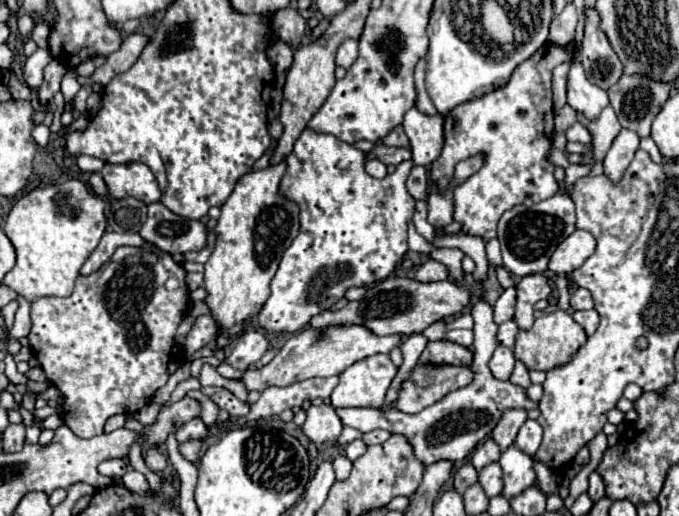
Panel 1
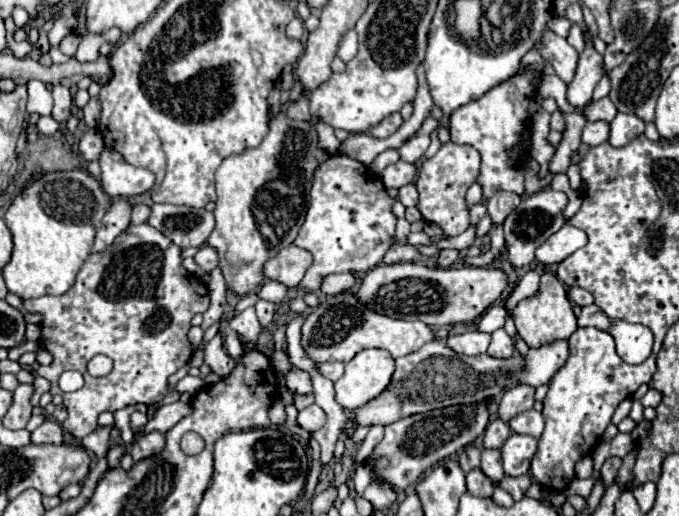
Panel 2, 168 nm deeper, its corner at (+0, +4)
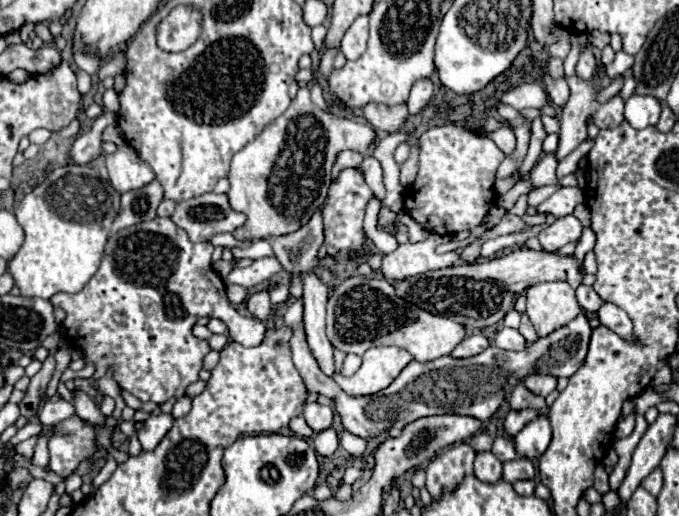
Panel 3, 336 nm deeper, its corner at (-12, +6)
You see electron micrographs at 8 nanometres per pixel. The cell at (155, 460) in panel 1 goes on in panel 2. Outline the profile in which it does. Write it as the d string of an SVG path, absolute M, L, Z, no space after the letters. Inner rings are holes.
M148 432L148 434L136 434L136 440L132 444L132 458L134 462L152 456L164 448L164 434L162 432Z

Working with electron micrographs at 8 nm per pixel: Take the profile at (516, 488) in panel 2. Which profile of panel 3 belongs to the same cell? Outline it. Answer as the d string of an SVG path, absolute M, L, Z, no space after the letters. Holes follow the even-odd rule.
M516 458L504 464L504 480L508 484L514 484L518 480L534 480L534 476L536 476L534 464L528 458Z

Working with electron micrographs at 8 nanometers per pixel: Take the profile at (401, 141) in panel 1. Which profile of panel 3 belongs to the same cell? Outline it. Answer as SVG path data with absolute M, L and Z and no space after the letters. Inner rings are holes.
M368 104L364 106L364 118L380 132L400 132L406 118L408 118L408 108L406 104L400 106L384 106L384 104Z

